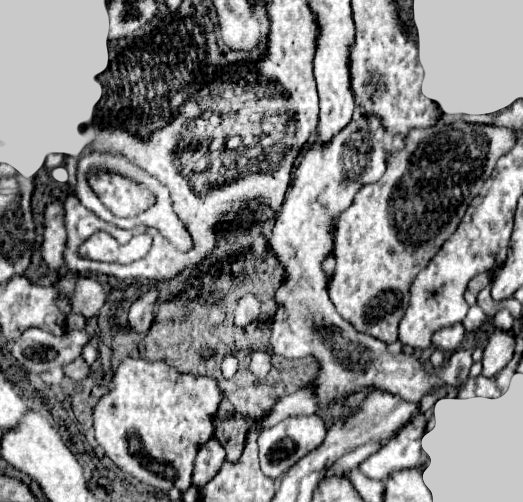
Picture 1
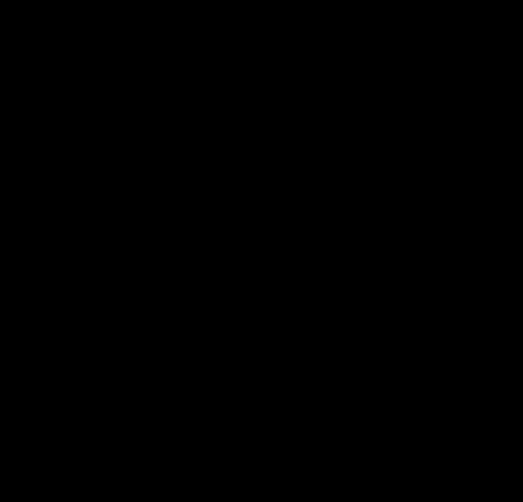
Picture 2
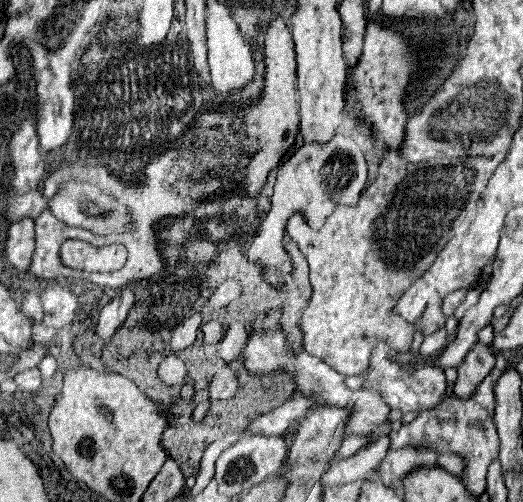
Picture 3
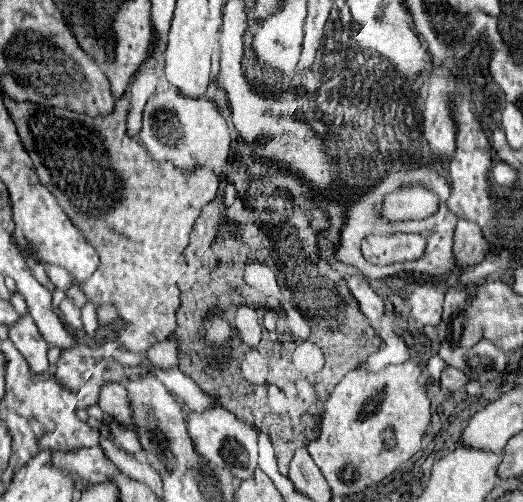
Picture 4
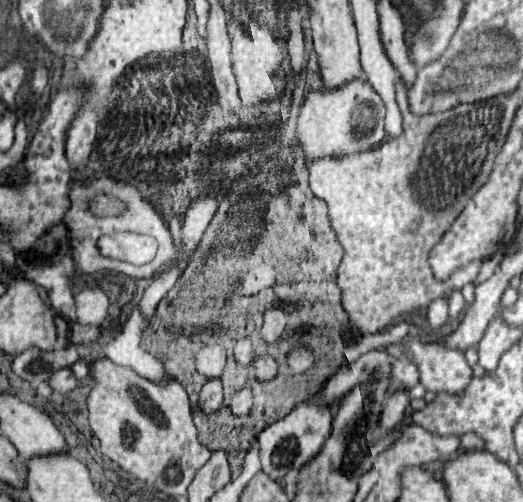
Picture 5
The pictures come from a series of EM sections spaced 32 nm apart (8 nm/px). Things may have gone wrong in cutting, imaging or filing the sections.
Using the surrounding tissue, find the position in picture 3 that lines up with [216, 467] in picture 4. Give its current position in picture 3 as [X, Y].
[256, 484]

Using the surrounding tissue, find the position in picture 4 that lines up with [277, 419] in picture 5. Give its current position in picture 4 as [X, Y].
[242, 417]

